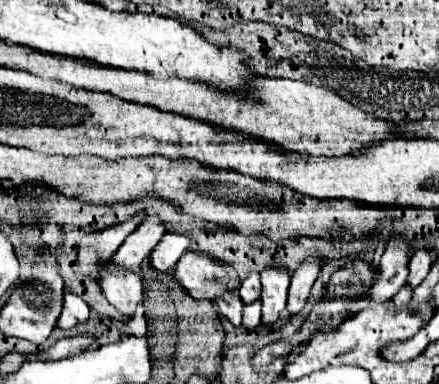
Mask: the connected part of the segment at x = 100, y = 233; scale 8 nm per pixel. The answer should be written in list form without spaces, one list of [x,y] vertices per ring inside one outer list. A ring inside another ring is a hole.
[[[138,212],[126,222],[84,234],[80,240],[80,248],[78,248],[78,262],[80,262],[84,276],[96,278],[100,260],[112,256],[116,248],[120,248],[120,244],[126,240],[126,236],[136,230],[136,226],[140,224],[140,218],[144,216],[146,212]]]

